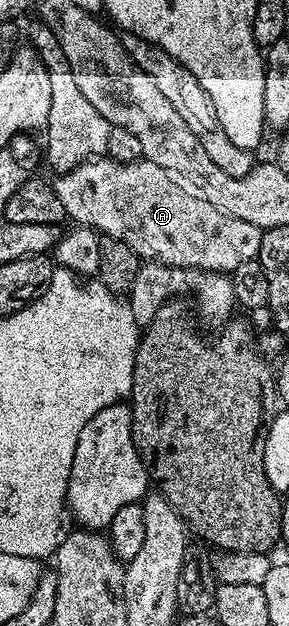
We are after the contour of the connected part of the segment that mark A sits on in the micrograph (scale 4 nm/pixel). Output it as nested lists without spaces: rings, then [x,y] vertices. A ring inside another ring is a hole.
[[[99,156],[88,162],[81,162],[76,168],[59,173],[52,185],[64,212],[71,223],[89,226],[99,235],[114,237],[138,254],[142,260],[163,262],[166,266],[183,266],[189,270],[212,270],[229,272],[235,270],[244,260],[257,258],[264,231],[248,220],[236,220],[220,208],[212,208],[208,200],[195,194],[185,182],[177,179],[160,164],[145,160],[116,162],[109,156]]]

